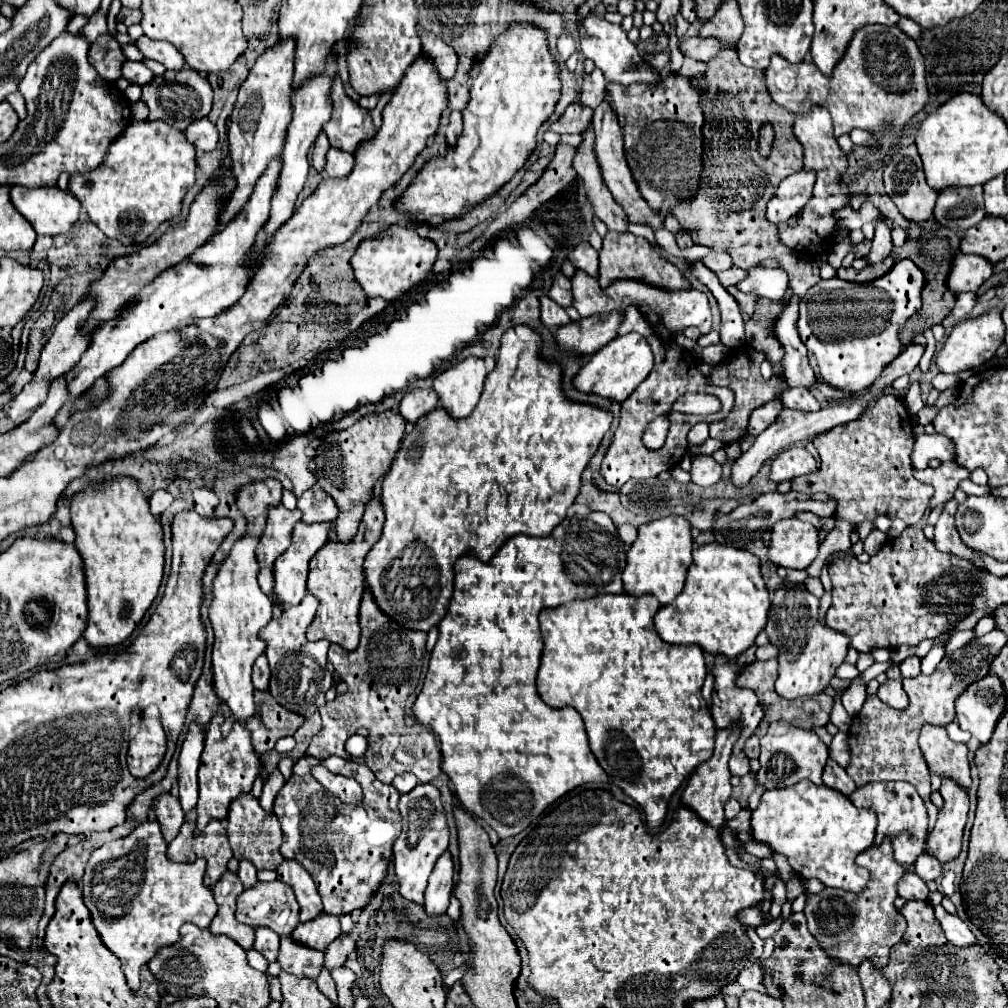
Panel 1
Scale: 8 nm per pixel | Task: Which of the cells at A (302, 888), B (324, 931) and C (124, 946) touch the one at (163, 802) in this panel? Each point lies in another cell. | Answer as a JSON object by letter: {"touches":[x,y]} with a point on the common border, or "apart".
{"A":"apart","B":"apart","C":{"touches":[161,832]}}

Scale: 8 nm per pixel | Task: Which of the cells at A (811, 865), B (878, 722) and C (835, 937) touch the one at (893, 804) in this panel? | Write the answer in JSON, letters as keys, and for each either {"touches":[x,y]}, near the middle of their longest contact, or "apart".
{"A":{"touches":[866,809]},"B":{"touches":[913,786]},"C":{"touches":[892,853]}}

